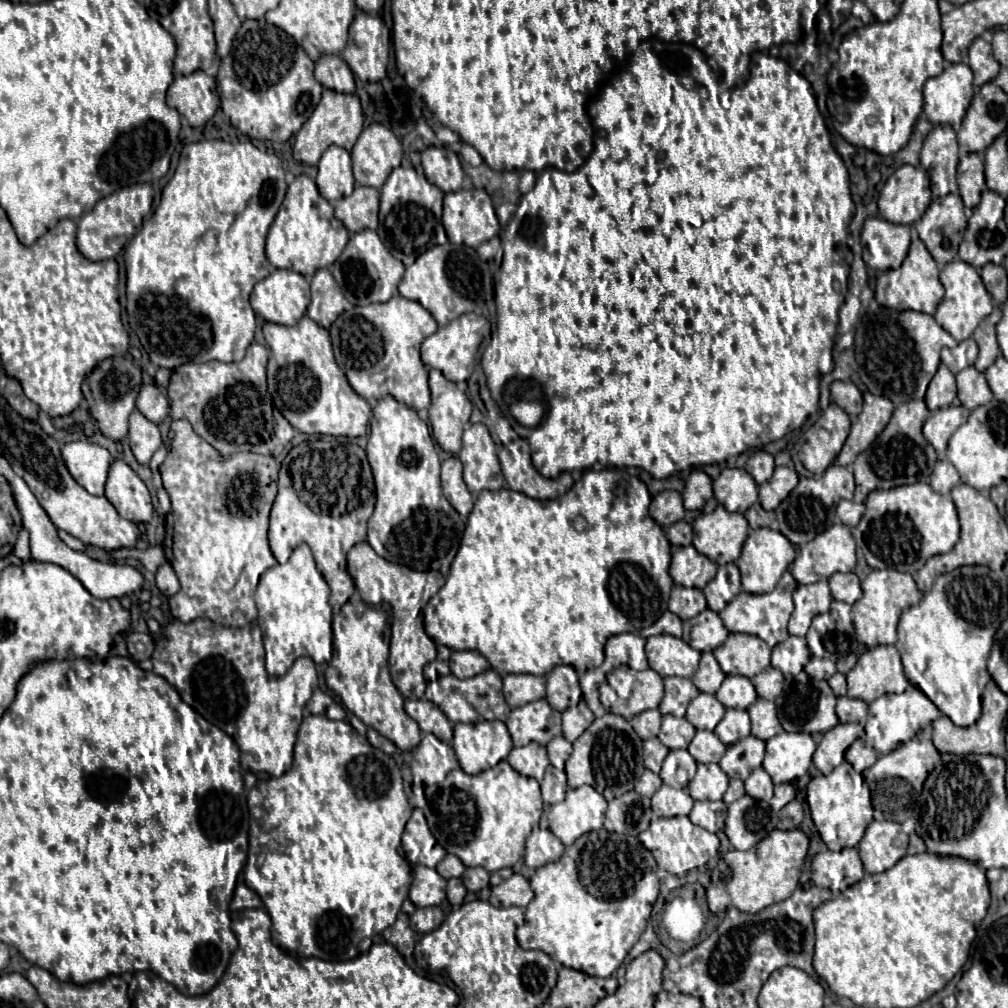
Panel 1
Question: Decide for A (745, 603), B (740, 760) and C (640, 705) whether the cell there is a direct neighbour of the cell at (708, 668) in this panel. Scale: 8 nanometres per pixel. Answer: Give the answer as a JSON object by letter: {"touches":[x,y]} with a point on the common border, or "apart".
{"A":"apart","B":"apart","C":"apart"}

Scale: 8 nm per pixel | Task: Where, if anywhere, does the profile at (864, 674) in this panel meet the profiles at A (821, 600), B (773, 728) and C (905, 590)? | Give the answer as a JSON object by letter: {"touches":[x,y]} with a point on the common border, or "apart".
{"A":"apart","B":"apart","C":{"touches":[871,646]}}

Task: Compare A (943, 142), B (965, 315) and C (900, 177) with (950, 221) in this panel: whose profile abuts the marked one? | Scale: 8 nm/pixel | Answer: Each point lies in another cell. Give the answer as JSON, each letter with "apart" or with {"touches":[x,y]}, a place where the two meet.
{"A":{"touches":[945,195]},"B":{"touches":[949,262]},"C":{"touches":[921,216]}}

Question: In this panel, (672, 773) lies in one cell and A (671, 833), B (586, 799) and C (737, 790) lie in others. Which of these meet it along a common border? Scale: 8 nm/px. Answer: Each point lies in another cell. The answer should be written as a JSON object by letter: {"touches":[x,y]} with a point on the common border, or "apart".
{"A":"apart","B":"apart","C":"apart"}

